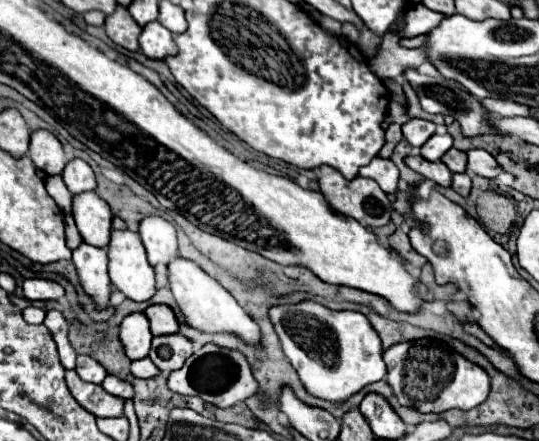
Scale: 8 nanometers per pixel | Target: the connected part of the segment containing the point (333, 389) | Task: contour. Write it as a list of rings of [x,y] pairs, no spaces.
[[[303,300],[287,306],[271,306],[269,318],[283,342],[285,356],[297,370],[307,392],[313,396],[331,402],[344,402],[363,386],[385,376],[381,338],[373,332],[371,322],[361,312],[331,310],[313,300]]]

